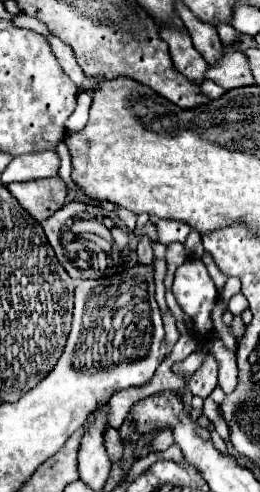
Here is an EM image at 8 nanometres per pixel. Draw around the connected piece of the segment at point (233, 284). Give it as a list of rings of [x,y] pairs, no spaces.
[[[229,277],[224,288],[222,288],[222,292],[220,292],[220,300],[224,302],[224,304],[228,304],[228,300],[234,296],[234,294],[238,294],[241,290],[241,282],[239,278]]]

